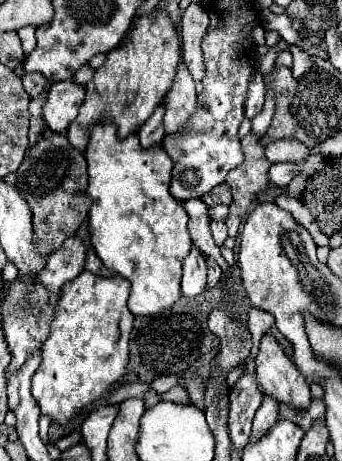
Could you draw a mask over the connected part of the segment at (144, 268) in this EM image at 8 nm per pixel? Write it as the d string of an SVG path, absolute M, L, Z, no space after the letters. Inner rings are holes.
M112 123L92 127L84 155L88 161L86 193L92 197L88 213L92 247L114 275L132 283L128 309L134 315L160 315L182 297L182 263L192 249L186 229L188 213L168 191L172 161L160 145L142 149L138 135L116 139Z

